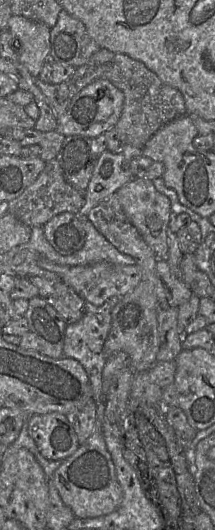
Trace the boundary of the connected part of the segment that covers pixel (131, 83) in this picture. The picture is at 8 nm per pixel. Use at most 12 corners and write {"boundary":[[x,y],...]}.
{"boundary":[[100,48],[60,84],[35,83],[56,119],[96,80],[124,94],[115,130],[143,149],[187,114],[142,62]]}

